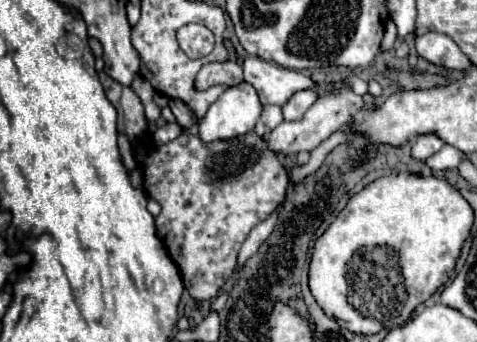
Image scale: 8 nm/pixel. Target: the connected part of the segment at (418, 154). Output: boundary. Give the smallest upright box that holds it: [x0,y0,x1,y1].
[412,135,444,161]

